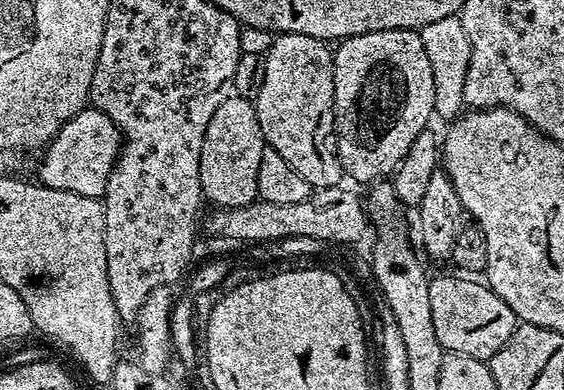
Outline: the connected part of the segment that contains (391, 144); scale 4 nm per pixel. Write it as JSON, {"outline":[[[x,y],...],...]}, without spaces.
{"outline":[[[389,29],[388,31],[368,31],[364,35],[352,35],[341,38],[333,50],[334,55],[334,147],[342,164],[343,174],[354,181],[373,183],[389,178],[394,168],[404,159],[412,139],[420,135],[431,124],[435,116],[433,107],[433,77],[432,66],[428,63],[427,52],[421,42],[421,35],[416,29]]]}

